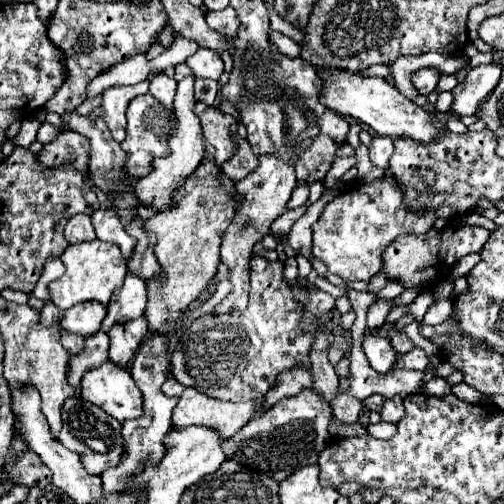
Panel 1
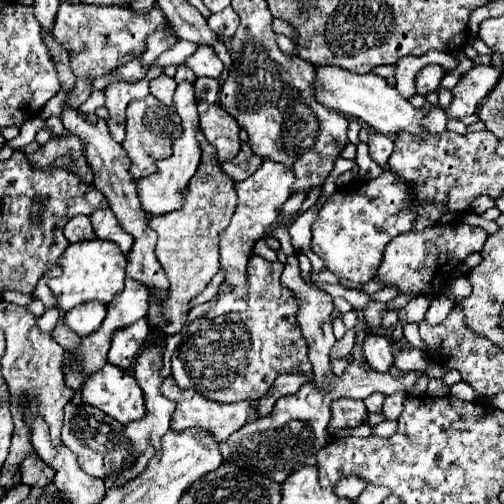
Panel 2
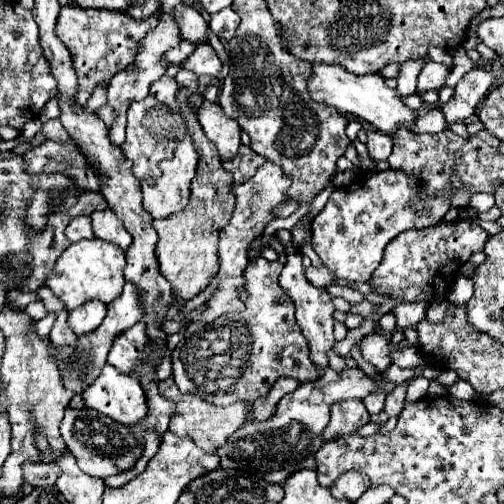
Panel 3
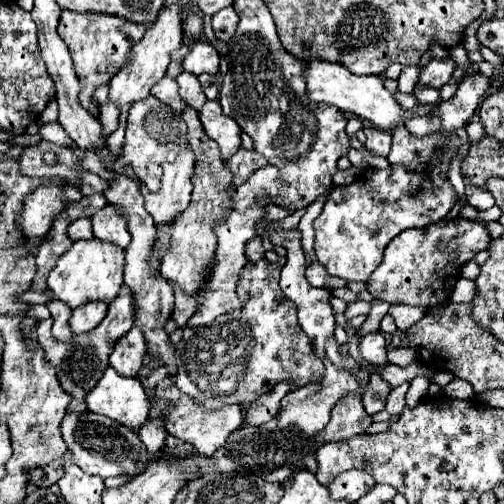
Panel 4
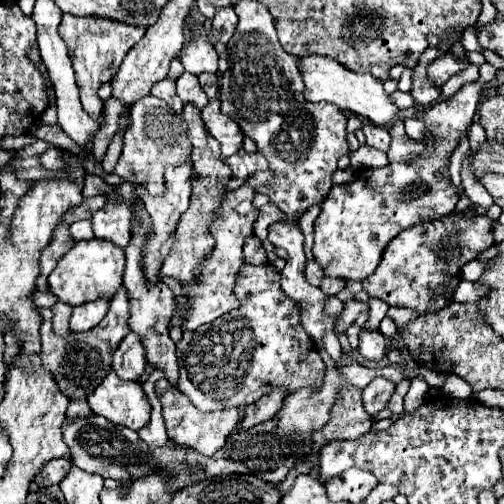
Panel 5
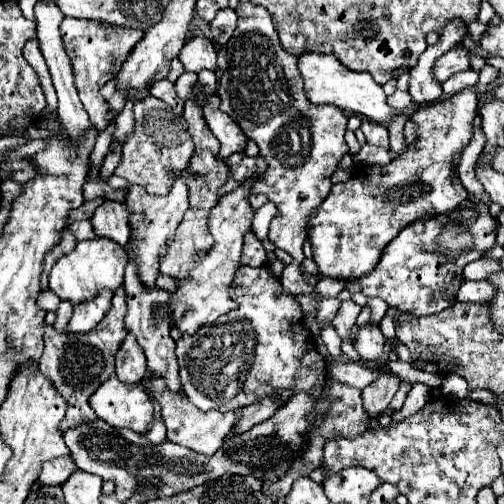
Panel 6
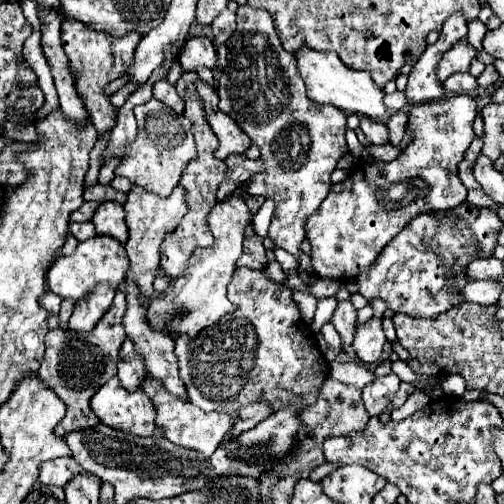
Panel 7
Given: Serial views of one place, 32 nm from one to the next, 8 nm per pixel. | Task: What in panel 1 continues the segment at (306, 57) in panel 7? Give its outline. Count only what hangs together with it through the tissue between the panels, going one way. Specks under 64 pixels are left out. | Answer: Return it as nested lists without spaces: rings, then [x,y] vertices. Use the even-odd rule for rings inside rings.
[[[328,68],[326,72],[328,72],[328,80],[322,82],[320,102],[324,106],[332,108],[338,114],[344,114],[344,116],[348,114],[348,116],[352,116],[356,120],[362,120],[364,124],[368,124],[380,136],[398,138],[398,136],[406,136],[408,134],[410,138],[428,144],[430,140],[434,140],[434,138],[442,136],[444,132],[448,132],[448,128],[438,130],[434,126],[432,114],[424,112],[420,106],[416,106],[406,96],[402,96],[398,92],[398,88],[388,84],[384,78],[350,74],[350,72],[340,70],[340,68]]]

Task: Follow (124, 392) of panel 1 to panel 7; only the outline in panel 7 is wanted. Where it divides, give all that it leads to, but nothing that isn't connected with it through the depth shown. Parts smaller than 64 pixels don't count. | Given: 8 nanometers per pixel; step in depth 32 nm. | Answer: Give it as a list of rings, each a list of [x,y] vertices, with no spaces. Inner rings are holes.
[[[118,378],[108,380],[92,398],[92,410],[100,418],[100,422],[110,428],[132,432],[134,436],[148,438],[154,432],[156,410],[150,398],[136,390],[128,392],[120,386]]]

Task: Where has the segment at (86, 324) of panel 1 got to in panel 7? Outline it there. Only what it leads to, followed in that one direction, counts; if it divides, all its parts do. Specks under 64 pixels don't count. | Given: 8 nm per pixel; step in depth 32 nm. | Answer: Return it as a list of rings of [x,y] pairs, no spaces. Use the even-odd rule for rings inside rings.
[[[100,284],[100,288],[96,288],[96,292],[92,292],[92,296],[84,296],[84,300],[80,300],[80,304],[76,304],[76,308],[68,320],[68,328],[74,332],[92,330],[96,326],[96,322],[100,320],[100,316],[110,308],[114,294],[116,294],[114,288],[108,288],[108,284]]]

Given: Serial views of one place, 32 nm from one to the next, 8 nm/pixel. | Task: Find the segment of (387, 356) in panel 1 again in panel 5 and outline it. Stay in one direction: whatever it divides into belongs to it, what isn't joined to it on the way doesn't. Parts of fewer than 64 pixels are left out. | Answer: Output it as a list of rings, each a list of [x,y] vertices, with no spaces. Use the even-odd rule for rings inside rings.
[[[366,328],[360,330],[358,352],[362,358],[372,360],[372,362],[382,362],[384,348],[386,348],[386,338],[380,334],[380,330],[366,330]]]

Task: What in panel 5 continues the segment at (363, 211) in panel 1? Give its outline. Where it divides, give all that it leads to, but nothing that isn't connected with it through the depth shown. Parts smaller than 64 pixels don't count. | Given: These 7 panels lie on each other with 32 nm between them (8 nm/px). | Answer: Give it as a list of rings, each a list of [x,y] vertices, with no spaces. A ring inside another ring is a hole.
[[[472,82],[462,86],[452,98],[436,102],[416,118],[424,122],[426,144],[420,156],[408,162],[390,162],[384,168],[360,168],[348,184],[336,184],[326,200],[320,204],[320,214],[314,222],[314,260],[322,266],[326,276],[342,280],[364,280],[382,260],[386,244],[402,230],[424,224],[450,214],[460,190],[452,184],[448,164],[460,140],[468,136],[472,118],[480,104],[484,84]]]

